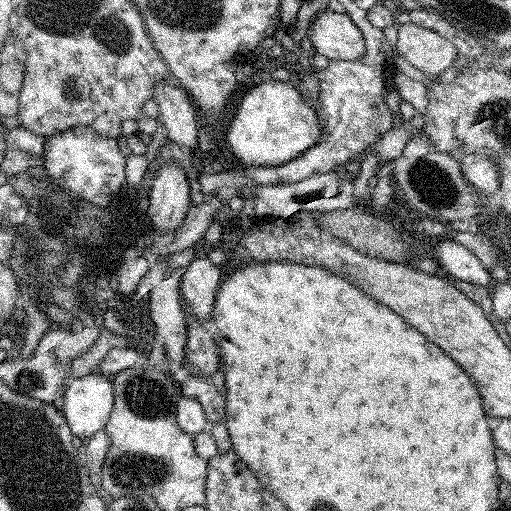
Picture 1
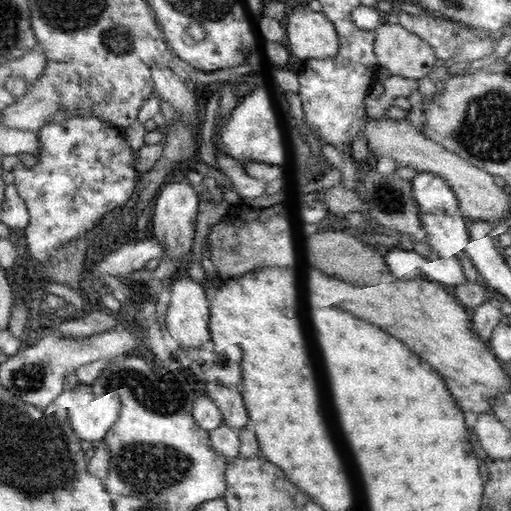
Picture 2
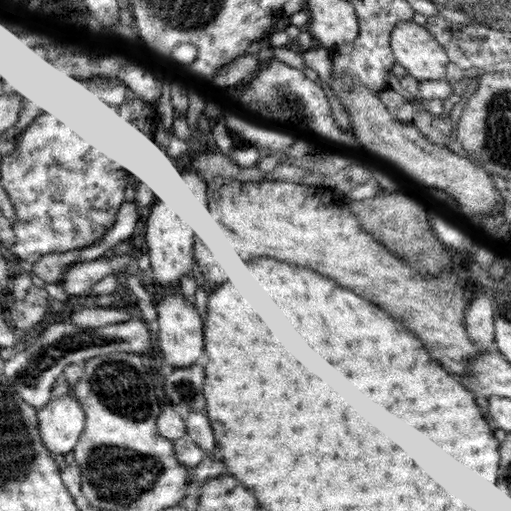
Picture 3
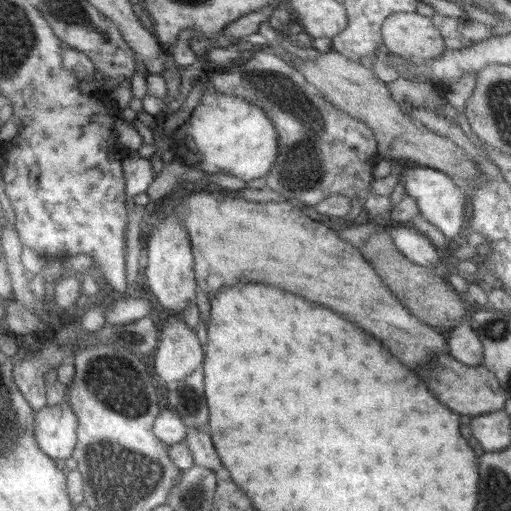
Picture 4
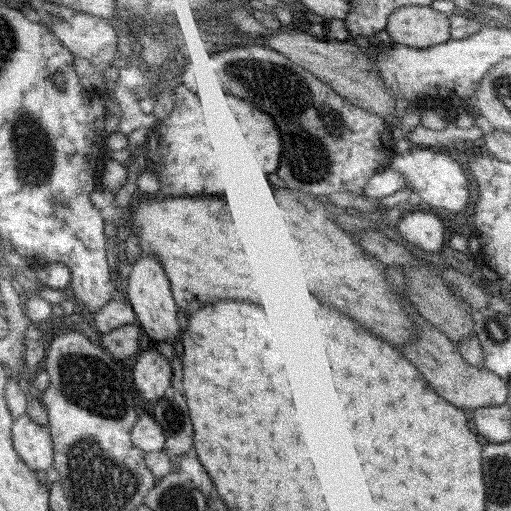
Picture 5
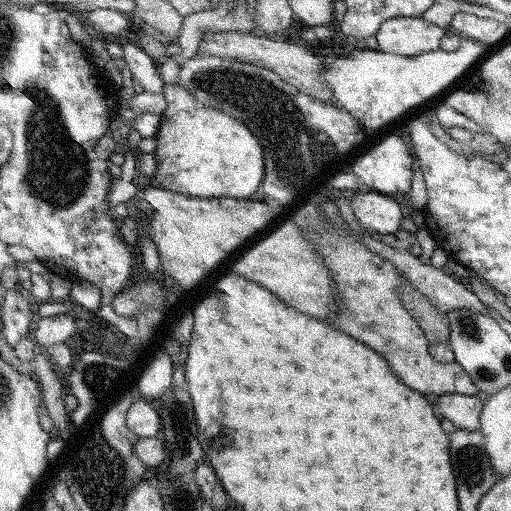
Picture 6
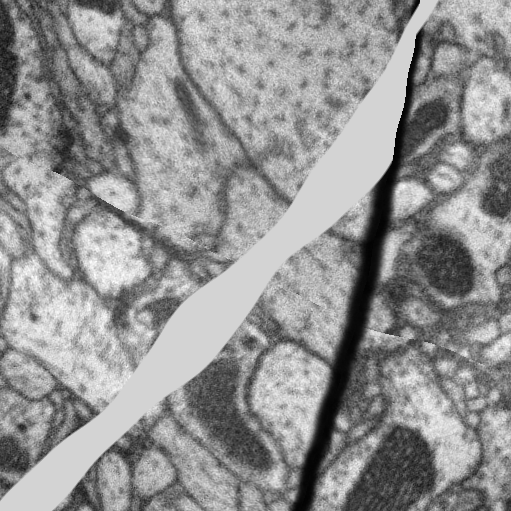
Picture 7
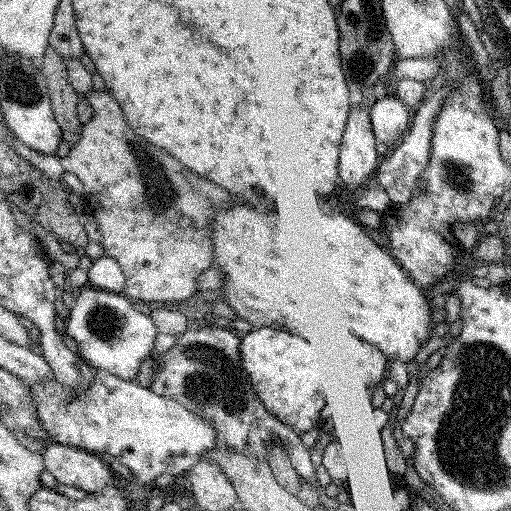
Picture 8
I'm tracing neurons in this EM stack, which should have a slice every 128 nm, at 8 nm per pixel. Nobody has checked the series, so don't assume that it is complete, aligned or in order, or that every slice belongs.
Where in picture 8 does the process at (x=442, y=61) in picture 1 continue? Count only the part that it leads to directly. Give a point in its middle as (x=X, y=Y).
(x=81, y=468)

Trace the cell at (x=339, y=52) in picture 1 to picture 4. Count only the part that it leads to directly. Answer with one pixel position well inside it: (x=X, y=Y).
(x=321, y=17)

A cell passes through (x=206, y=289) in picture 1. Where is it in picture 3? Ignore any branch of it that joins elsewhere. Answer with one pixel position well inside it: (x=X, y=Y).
(x=180, y=333)

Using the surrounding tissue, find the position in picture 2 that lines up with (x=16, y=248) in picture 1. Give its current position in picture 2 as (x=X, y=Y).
(x=25, y=244)

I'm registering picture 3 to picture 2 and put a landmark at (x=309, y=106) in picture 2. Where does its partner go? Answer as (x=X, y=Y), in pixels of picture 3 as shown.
(x=338, y=104)

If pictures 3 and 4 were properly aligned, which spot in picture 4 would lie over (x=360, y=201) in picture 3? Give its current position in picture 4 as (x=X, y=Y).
(x=346, y=226)

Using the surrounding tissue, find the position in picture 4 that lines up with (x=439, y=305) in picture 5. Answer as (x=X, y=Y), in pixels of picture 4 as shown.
(x=427, y=310)

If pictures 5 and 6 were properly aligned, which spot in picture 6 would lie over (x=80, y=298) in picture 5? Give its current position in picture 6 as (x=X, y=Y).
(x=120, y=316)

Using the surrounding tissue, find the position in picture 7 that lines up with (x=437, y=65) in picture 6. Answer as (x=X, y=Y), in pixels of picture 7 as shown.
(x=16, y=333)

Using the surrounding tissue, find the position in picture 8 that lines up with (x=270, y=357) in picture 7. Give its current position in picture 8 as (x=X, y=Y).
(x=240, y=348)

